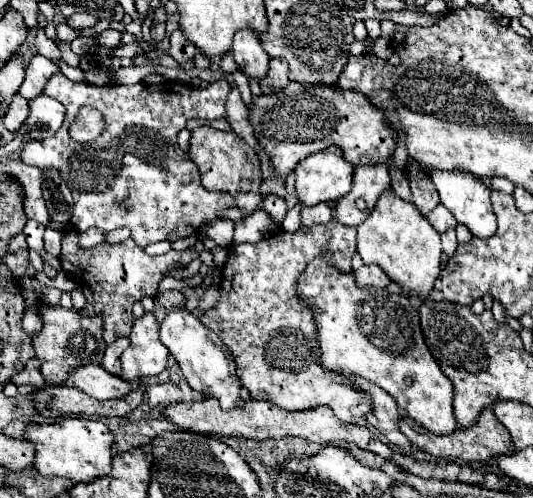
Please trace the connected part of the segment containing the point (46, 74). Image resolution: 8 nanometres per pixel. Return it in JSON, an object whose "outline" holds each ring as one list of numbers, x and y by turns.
{"outline":[[39,53,31,55,31,61,25,67,25,79,23,79,23,85,19,87,19,93,23,97,27,97,27,101,41,95,47,79,57,71,59,71,59,67,55,63,51,63,47,57,43,57]]}

